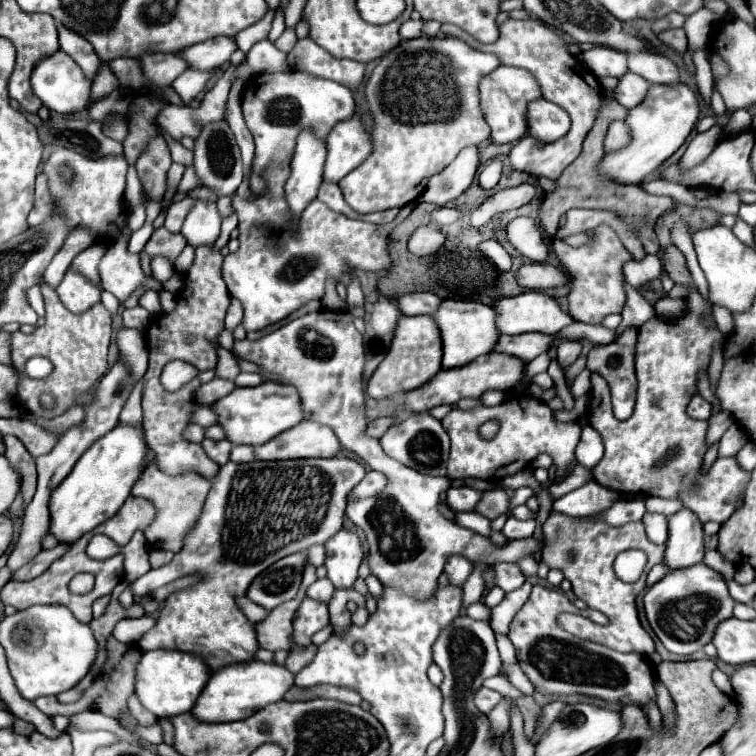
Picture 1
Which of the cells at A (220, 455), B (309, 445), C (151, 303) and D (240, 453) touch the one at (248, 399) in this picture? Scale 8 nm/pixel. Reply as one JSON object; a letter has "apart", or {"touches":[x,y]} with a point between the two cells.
{"A":{"touches":[229,441]},"B":{"touches":[280,433]},"C":"apart","D":{"touches":[245,444]}}

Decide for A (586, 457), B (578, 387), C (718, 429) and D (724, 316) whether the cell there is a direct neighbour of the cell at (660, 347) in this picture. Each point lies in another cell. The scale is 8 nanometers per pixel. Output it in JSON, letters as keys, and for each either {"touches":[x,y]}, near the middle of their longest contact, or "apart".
{"A":{"touches":[602,442]},"B":{"touches":[590,382]},"C":{"touches":[705,434]},"D":{"touches":[721,332]}}

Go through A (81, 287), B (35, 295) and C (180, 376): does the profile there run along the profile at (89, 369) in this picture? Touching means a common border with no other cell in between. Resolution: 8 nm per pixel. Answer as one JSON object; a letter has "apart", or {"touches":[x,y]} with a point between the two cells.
{"A":{"touches":[68,309]},"B":{"touches":[43,298]},"C":"apart"}

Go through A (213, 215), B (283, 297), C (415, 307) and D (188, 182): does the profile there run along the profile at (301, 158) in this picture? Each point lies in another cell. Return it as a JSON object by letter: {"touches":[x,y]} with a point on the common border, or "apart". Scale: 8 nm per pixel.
{"A":"apart","B":{"touches":[289,206]},"C":"apart","D":"apart"}

